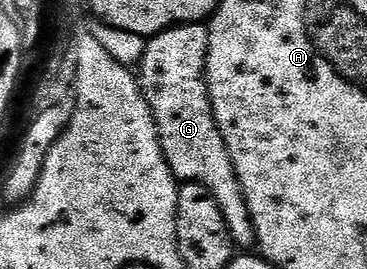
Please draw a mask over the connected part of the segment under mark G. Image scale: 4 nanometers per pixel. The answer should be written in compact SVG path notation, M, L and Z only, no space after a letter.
M191 23L165 29L150 37L145 42L140 62L141 92L155 119L162 154L171 173L179 182L199 186L213 197L226 220L230 241L239 250L250 251L256 245L254 224L230 152L214 122L210 90L206 88L207 36L201 24Z

